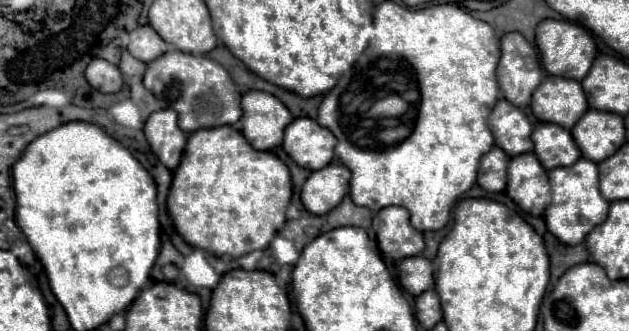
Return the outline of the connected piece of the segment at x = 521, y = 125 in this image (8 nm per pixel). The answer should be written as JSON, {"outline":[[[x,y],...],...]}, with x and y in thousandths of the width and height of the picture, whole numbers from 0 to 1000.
{"outline":[[[793,299],[777,347],[777,384],[787,414],[787,438],[806,456],[809,474],[847,456],[844,372],[838,347],[803,299]]]}

